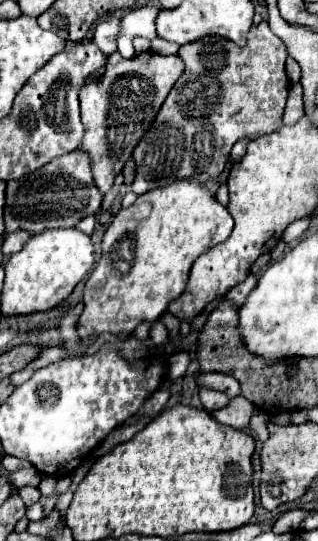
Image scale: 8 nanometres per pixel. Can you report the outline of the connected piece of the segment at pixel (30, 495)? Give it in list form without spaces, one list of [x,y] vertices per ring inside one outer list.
[[[20,487],[18,489],[18,493],[20,493],[20,497],[22,497],[22,501],[26,503],[26,507],[30,507],[32,503],[36,503],[36,501],[40,501],[40,491],[36,489],[36,487]]]

